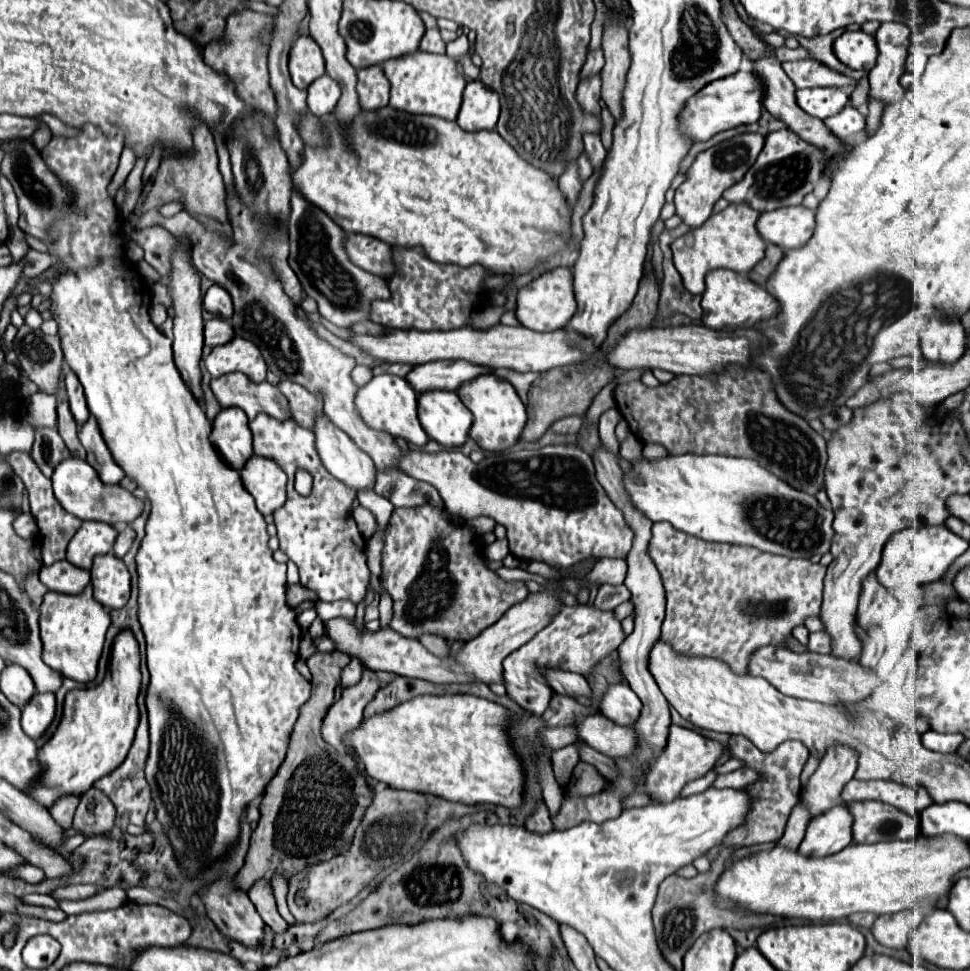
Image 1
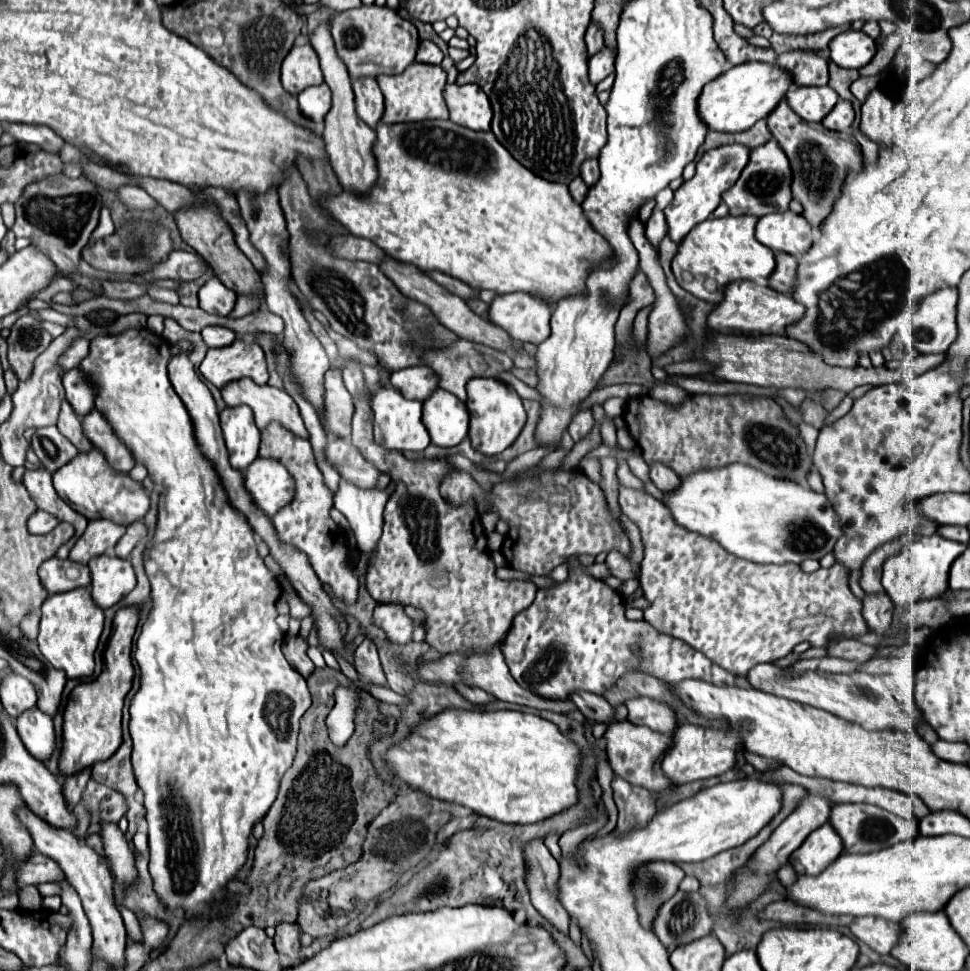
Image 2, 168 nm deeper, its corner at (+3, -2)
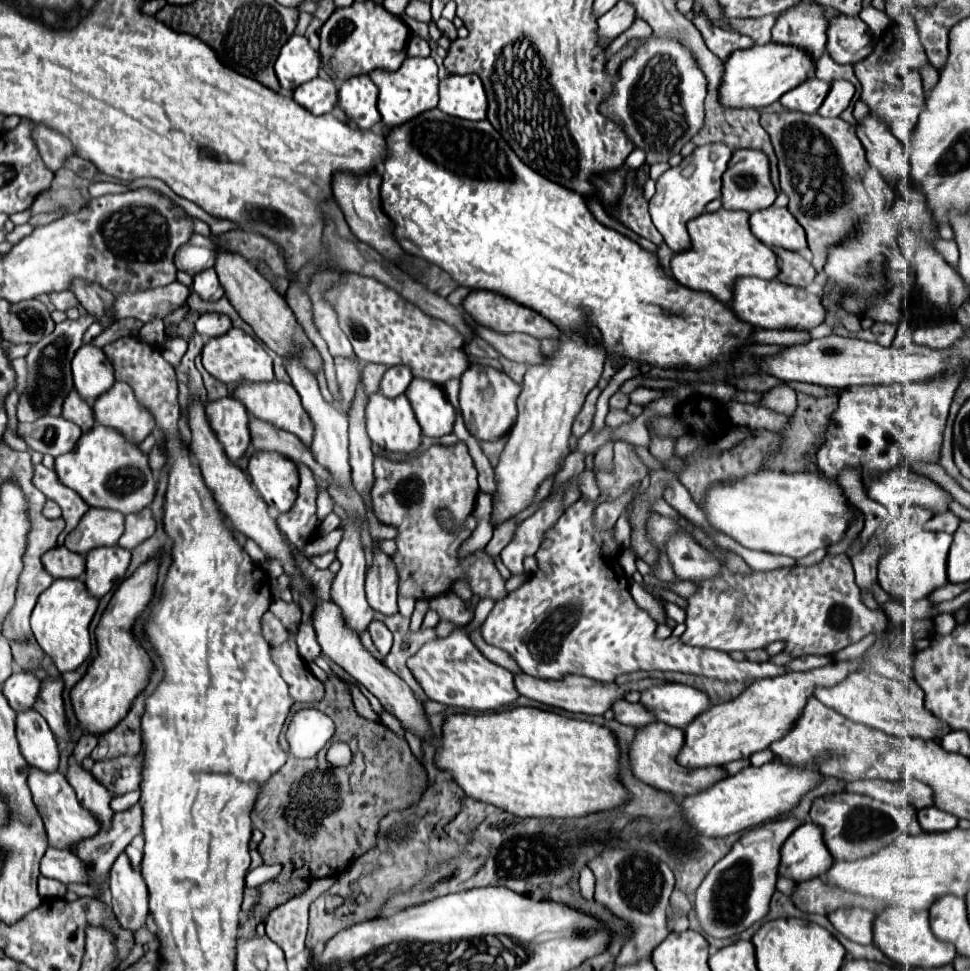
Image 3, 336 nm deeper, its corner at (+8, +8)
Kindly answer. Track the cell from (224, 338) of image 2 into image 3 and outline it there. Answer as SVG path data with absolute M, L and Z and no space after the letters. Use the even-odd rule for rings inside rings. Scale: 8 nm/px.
M201 314L195 322L195 330L209 338L223 336L231 328L231 320L225 314Z

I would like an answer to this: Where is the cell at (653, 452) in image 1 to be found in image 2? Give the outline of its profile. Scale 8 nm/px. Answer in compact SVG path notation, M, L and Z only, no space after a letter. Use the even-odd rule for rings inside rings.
M652 462L650 464L650 480L662 492L664 490L670 492L674 486L678 486L678 474L672 468L668 468L666 464L662 464L662 462Z

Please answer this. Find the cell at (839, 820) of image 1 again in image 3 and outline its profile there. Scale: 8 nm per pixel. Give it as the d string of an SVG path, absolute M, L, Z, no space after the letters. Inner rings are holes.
M805 822L781 846L779 876L791 878L793 882L799 884L801 880L811 880L811 878L817 878L817 876L825 874L825 870L829 870L831 864L833 864L833 858L831 858L831 854L827 852L827 848L823 844L823 832L815 824Z

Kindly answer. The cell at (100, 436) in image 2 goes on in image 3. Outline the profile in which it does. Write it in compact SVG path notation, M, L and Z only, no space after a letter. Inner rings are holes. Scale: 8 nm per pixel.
M115 382L111 390L101 394L93 404L93 412L97 424L119 430L133 444L141 444L155 428L153 414L137 402L133 388L125 382Z

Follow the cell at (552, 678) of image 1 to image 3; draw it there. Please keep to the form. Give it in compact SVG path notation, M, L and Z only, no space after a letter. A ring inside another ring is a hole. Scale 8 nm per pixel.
M619 700L613 704L613 712L615 712L615 720L621 724L629 724L629 726L645 726L645 724L653 724L657 720L653 720L653 712L647 712L645 704L631 704L627 700Z

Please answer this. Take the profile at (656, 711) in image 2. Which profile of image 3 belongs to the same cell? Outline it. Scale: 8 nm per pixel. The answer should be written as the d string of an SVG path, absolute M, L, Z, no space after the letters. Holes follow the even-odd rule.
M661 684L641 694L641 702L657 716L659 722L685 728L701 712L707 712L711 700L705 692L685 684Z

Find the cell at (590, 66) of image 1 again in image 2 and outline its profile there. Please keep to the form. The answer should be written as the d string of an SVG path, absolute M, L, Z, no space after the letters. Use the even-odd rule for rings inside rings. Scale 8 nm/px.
M596 24L588 26L586 32L586 46L588 46L588 56L598 54L598 50L604 48L604 40L602 40L602 30Z

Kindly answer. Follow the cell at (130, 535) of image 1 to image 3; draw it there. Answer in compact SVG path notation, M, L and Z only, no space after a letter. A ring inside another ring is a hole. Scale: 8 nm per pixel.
M145 508L139 514L129 514L125 516L125 532L119 538L119 546L133 550L147 538L151 538L155 532L155 520L151 516L151 510Z

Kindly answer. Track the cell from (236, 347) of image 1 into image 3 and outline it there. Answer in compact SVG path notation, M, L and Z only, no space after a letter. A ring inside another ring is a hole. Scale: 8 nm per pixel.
M231 328L225 336L209 338L209 342L203 346L203 366L205 370L215 376L217 380L229 384L241 384L241 382L271 382L273 380L273 364L269 354L263 350L263 346L249 336L247 332L239 328Z

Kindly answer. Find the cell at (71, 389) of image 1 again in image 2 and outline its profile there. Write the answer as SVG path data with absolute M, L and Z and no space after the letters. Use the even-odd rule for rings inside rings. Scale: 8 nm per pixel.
M78 368L68 370L62 376L62 384L66 390L66 400L70 406L74 406L74 412L84 418L94 408L94 388L86 378L82 378L82 372Z

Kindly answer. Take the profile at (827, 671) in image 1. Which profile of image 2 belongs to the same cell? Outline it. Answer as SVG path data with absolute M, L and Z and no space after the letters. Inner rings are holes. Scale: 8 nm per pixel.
M758 664L748 672L748 682L752 688L762 692L784 696L788 700L796 700L800 704L808 704L814 708L822 708L826 712L834 712L834 716L842 716L844 720L858 722L866 730L916 730L918 720L922 718L920 712L906 714L902 702L890 690L886 676L866 674L866 672L852 672L852 674L832 674L832 672L806 672L806 674L792 674L790 668L780 668L776 664Z

